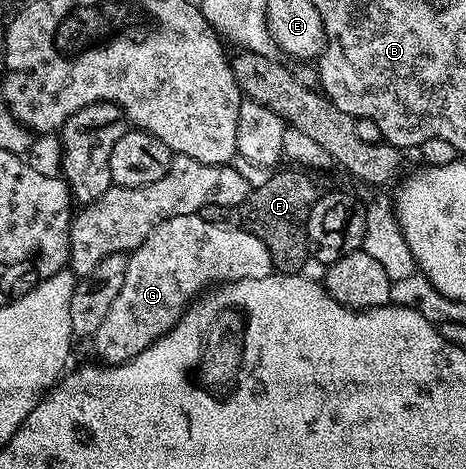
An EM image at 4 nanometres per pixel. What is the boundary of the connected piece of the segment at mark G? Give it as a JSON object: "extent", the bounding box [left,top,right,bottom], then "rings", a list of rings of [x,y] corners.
{"extent":[92,215,274,365],"rings":[[[180,215],[160,223],[126,259],[124,287],[112,302],[92,344],[106,365],[123,365],[156,339],[167,336],[166,325],[178,317],[186,297],[206,281],[230,277],[262,277],[266,265],[274,265],[268,247],[248,231],[233,224],[205,221],[200,215]]]}

